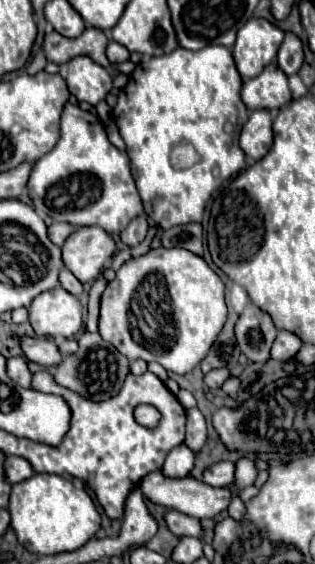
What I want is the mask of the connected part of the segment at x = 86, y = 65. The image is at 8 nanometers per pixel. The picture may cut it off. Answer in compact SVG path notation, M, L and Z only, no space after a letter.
M75 56L67 62L67 88L79 102L97 104L105 100L111 90L111 76L109 72L93 62L89 56Z

